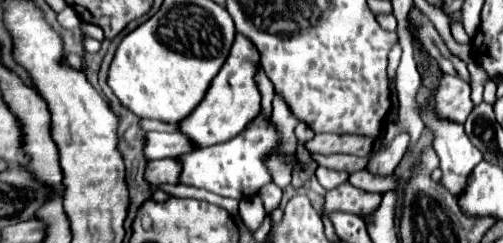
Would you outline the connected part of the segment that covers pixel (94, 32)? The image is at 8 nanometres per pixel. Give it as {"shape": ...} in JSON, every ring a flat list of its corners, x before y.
{"shape":[[82,22,80,24,80,30,84,36,90,36,90,38,96,38,96,40,104,40,104,30,98,26,98,24,92,24,92,22]]}

